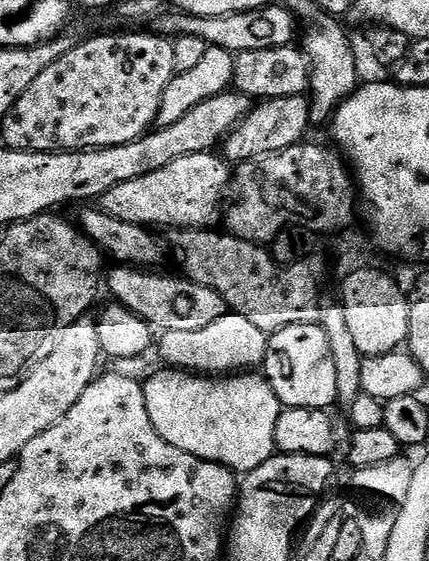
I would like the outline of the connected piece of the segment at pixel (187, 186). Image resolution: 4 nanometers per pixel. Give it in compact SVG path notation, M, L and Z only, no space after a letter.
M218 153L181 156L181 160L173 160L173 164L165 164L165 168L157 172L149 172L149 176L137 176L137 180L125 180L125 184L109 188L109 192L103 194L101 206L113 216L136 222L138 226L207 228L224 205L232 173L232 167Z

